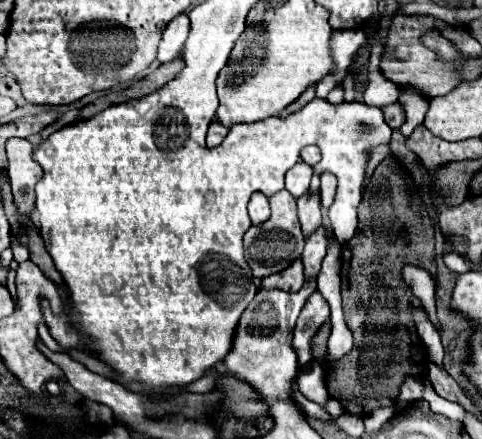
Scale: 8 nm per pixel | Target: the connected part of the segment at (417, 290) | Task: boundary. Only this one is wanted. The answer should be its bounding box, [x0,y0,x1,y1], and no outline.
[403,266,441,330]

